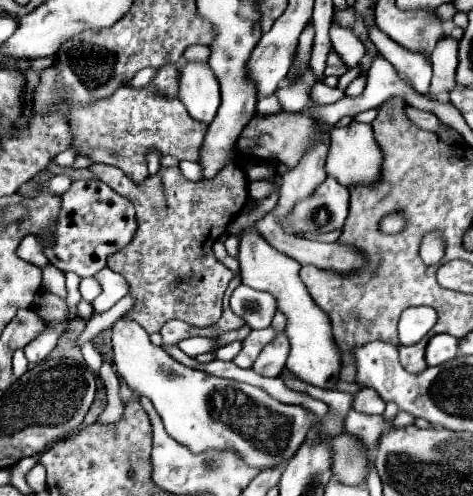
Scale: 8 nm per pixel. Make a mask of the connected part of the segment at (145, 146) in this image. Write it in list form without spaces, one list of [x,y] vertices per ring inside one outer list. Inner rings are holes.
[[[129,85],[119,87],[111,97],[89,103],[87,107],[83,107],[81,103],[71,103],[69,109],[69,119],[71,119],[71,129],[73,129],[73,147],[77,151],[77,155],[87,155],[97,163],[107,163],[107,165],[115,165],[119,169],[123,169],[135,183],[141,183],[147,177],[147,151],[157,149],[163,155],[173,155],[179,161],[187,159],[187,161],[199,161],[199,149],[201,149],[201,139],[207,131],[205,123],[199,123],[195,119],[191,119],[191,115],[187,113],[187,109],[183,107],[183,103],[177,97],[165,97],[163,95],[155,95],[153,89],[143,87],[143,89],[133,89]]]

